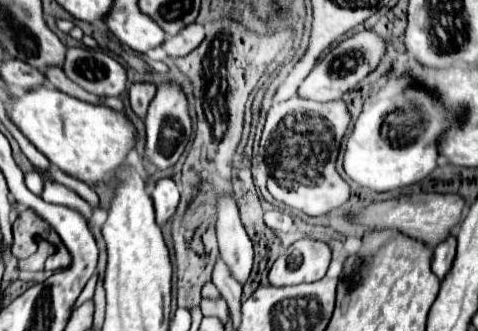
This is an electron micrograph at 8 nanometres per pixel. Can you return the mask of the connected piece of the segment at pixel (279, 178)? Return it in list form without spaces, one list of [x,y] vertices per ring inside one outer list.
[[[290,101],[288,105],[274,105],[268,111],[258,153],[258,165],[268,175],[270,195],[306,215],[322,215],[346,203],[350,189],[336,173],[334,161],[348,123],[350,113],[344,101]]]

